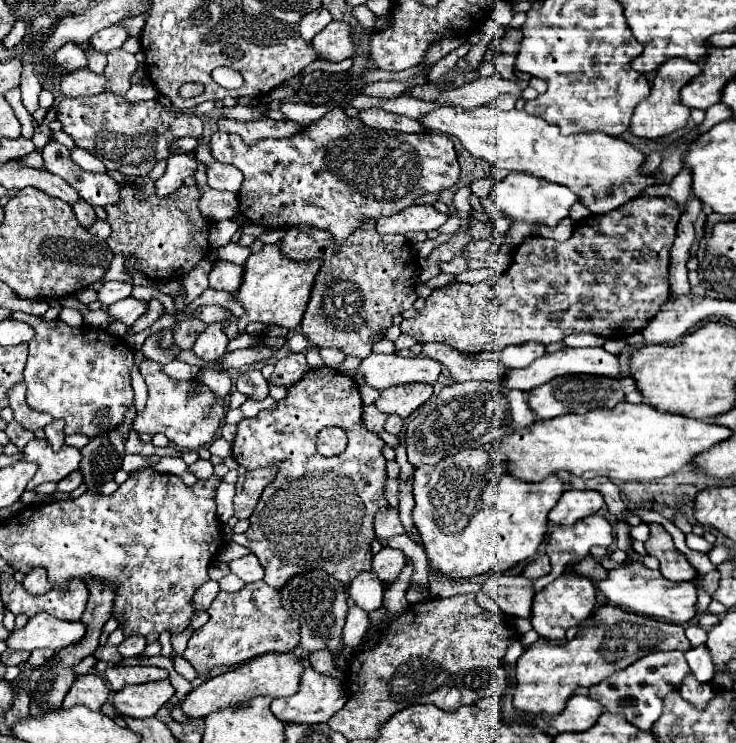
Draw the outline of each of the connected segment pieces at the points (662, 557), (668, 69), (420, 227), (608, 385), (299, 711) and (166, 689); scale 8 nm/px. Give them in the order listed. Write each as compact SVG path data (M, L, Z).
M649 525L651 535L645 541L645 549L649 555L657 557L661 563L661 573L669 581L693 581L697 577L697 571L691 567L687 557L677 551L673 537L665 531L663 525Z
M669 59L669 61L665 61L657 69L657 75L655 75L653 87L651 87L651 95L635 107L629 131L635 137L659 139L659 137L665 137L665 135L669 135L669 133L673 133L677 129L683 129L687 125L687 121L689 121L691 109L681 103L679 93L681 93L683 85L687 85L693 77L697 77L697 73L701 73L701 65L699 63L687 61L687 59Z
M411 205L393 217L383 217L377 221L379 233L401 233L407 231L433 231L447 221L447 215L439 213L433 205Z
M563 375L555 377L549 383L531 389L527 395L527 405L539 419L551 419L565 413L587 413L597 407L613 407L623 401L623 389L617 379L597 377L597 375Z
M307 665L303 669L303 675L301 675L299 693L293 695L293 697L275 699L271 703L271 711L273 711L273 715L277 719L287 721L287 723L307 723L307 725L323 723L323 721L327 723L339 709L343 709L347 699L349 699L349 691L347 691L347 685L343 681L327 677L327 675L321 675L311 665Z
M169 679L129 685L113 695L117 713L127 717L153 717L171 697L175 689Z

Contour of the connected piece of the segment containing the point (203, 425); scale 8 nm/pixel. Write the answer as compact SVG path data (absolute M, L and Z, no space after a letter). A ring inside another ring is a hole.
M145 359L139 365L139 371L147 383L149 399L145 409L135 417L135 431L149 435L163 433L179 451L197 451L199 447L207 447L215 439L215 433L225 417L225 401L217 399L209 387L195 383L193 379L175 381L167 377L161 365L151 359ZM189 391L197 391L197 393L189 397Z

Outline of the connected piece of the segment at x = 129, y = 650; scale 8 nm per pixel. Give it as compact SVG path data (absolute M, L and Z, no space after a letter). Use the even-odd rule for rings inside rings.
M125 637L117 649L123 657L139 657L145 647L147 647L145 637Z

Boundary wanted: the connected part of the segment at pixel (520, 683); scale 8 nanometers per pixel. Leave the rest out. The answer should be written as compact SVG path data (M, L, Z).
M601 605L593 611L593 625L583 627L573 641L563 645L553 645L545 639L539 639L523 651L517 661L517 689L513 705L521 711L533 715L557 715L563 711L567 699L573 695L575 687L595 685L603 681L617 669L625 669L633 661L653 653L653 651L685 651L685 627L655 621L651 617L641 617L629 613L615 605Z

